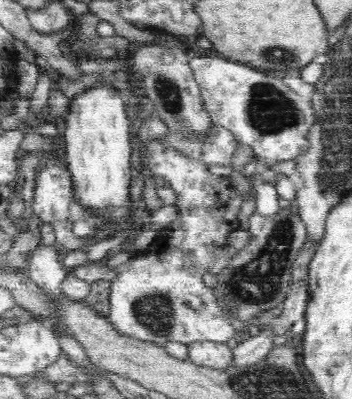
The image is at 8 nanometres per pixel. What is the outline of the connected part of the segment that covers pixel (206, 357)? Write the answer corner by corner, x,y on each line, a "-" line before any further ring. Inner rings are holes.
195,342
187,347
190,352
189,360
196,365
225,370
234,363
233,351
226,343

